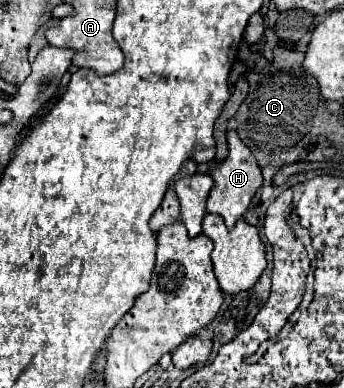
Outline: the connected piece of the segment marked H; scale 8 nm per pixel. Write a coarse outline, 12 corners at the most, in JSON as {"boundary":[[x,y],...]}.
{"boundary":[[229,130],[211,172],[207,212],[231,230],[263,184],[253,152]]}

